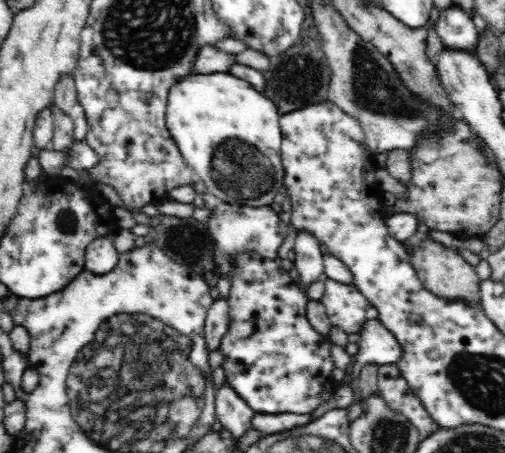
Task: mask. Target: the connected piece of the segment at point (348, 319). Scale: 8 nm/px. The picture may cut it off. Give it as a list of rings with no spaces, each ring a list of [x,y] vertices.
[[[326,278],[325,291],[320,302],[333,326],[338,326],[347,334],[361,332],[370,308],[367,297],[354,284],[341,284]]]

